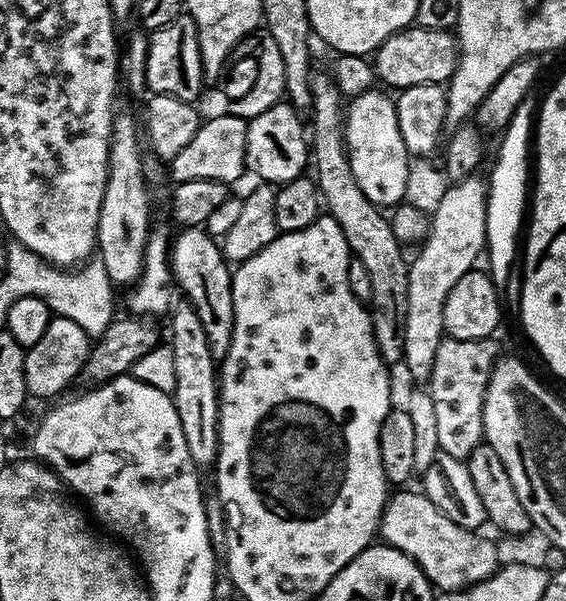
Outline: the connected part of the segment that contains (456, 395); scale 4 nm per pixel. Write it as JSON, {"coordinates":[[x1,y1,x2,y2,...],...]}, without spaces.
{"coordinates":[[445,336,434,352,432,377,426,389,434,400,434,416,438,420,439,453,461,460,468,459,484,442,482,408,492,365,501,357,502,350,495,337,478,340,458,340]]}

